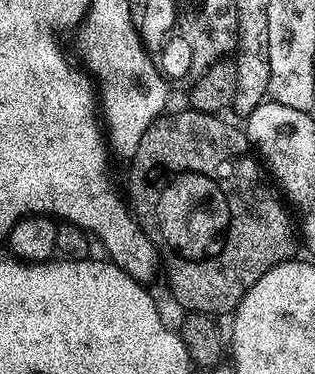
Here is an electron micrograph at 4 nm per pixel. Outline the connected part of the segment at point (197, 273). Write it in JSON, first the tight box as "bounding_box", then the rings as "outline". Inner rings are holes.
{"bounding_box":[127,111,299,318],"outline":[[[170,111],[168,114],[158,116],[157,121],[147,130],[147,134],[143,134],[143,142],[139,142],[139,150],[135,150],[135,154],[128,161],[129,196],[127,192],[127,203],[137,225],[144,230],[147,238],[160,253],[159,260],[163,265],[163,276],[165,272],[165,280],[169,283],[169,292],[177,299],[178,306],[189,312],[208,312],[214,318],[221,318],[224,312],[236,313],[239,302],[245,297],[247,290],[251,290],[251,286],[255,286],[255,282],[259,282],[259,278],[263,278],[263,274],[267,274],[267,270],[279,266],[284,260],[294,259],[296,252],[293,251],[296,250],[297,244],[299,248],[299,236],[295,231],[294,217],[293,220],[289,217],[290,209],[284,203],[281,205],[273,197],[272,190],[265,185],[265,180],[261,177],[262,165],[259,163],[258,157],[251,151],[249,138],[244,131],[238,125],[236,128],[235,125],[221,120],[225,118],[211,112],[184,111],[173,113]]]}

